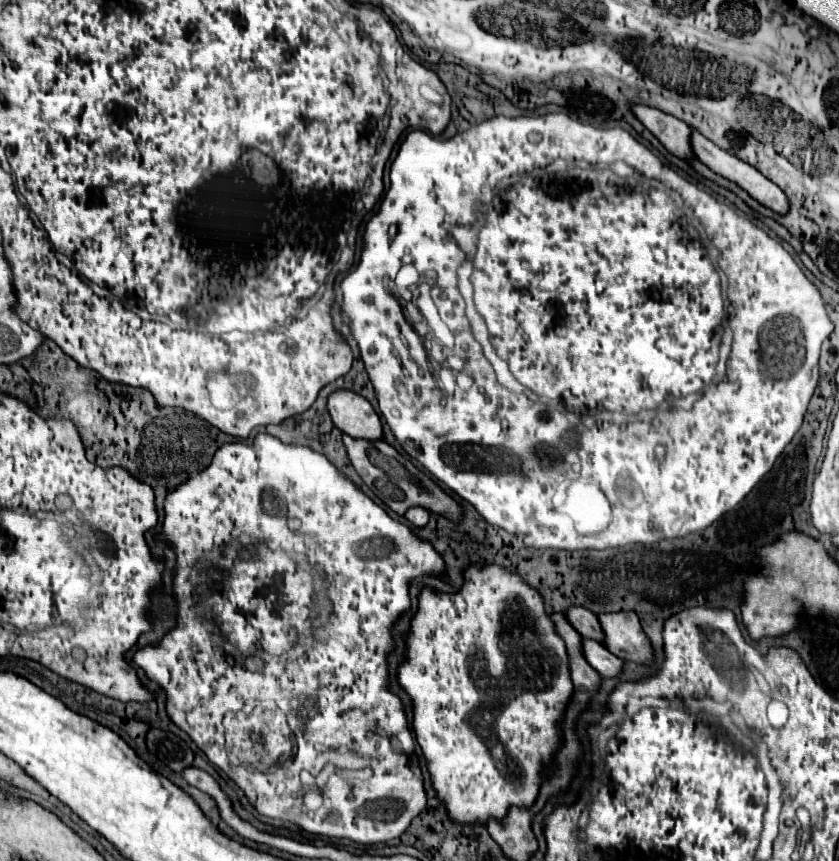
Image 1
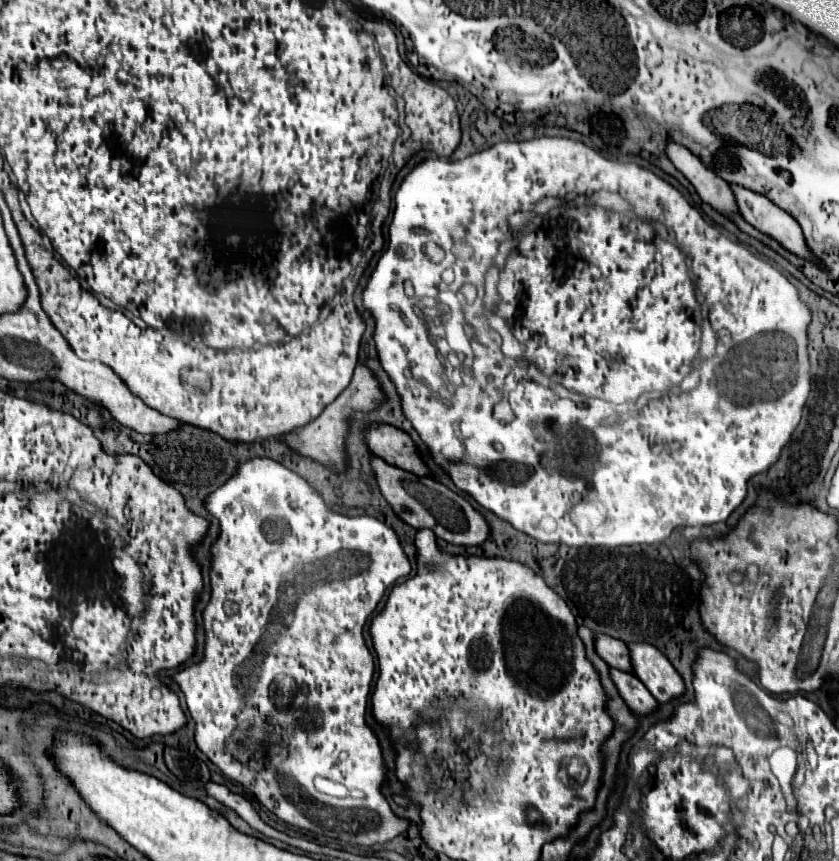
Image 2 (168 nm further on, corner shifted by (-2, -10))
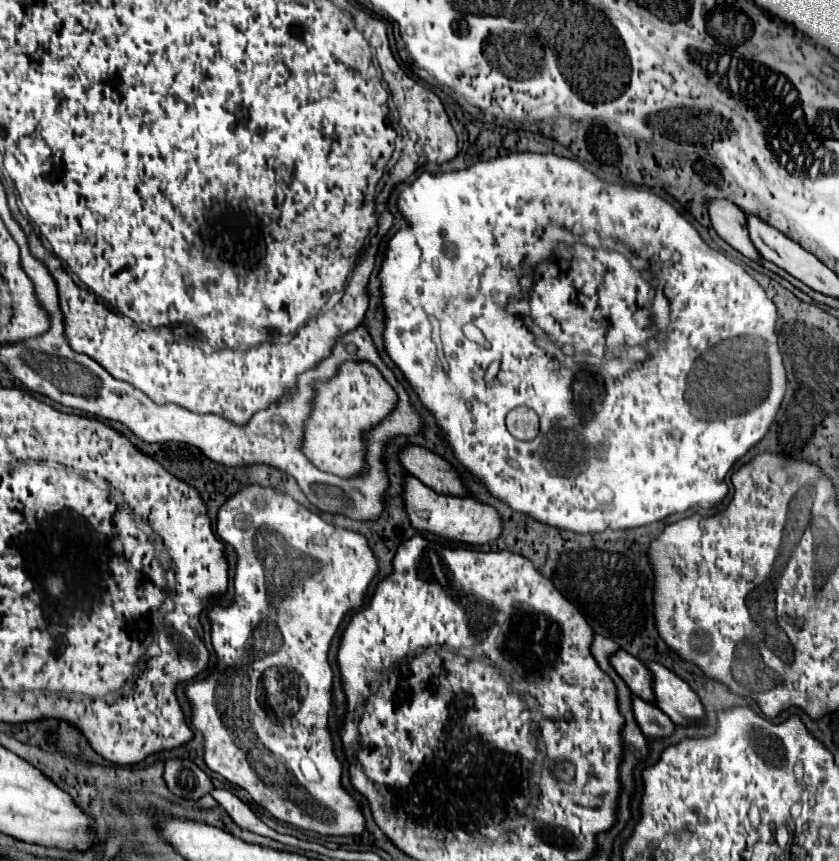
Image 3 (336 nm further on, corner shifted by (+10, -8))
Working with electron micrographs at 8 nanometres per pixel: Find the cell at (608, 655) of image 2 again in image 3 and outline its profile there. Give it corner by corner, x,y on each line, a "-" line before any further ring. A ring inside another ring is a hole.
620,650
618,654
612,656
612,666
638,698
654,704
652,674
648,674
648,666
642,660
638,660
632,654

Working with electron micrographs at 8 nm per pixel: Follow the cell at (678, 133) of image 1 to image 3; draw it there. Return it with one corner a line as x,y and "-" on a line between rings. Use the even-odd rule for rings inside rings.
716,200
708,204
708,212
714,230
724,242
728,242
734,250
738,250
742,256
750,258
752,262
762,264
762,256
758,254
758,250
752,246
752,240
748,238
746,214
738,206
726,200

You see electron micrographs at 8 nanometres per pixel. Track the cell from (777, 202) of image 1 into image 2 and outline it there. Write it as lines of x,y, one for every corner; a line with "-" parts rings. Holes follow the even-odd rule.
730,184
740,214
760,232
776,238
790,252
808,258
810,250
804,246
800,224
782,208
772,204
764,194
752,192
740,184

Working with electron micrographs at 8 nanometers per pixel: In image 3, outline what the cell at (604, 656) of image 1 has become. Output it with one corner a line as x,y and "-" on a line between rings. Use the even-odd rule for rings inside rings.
638,696
632,698
632,706
634,706
634,716
638,726
642,728
642,732
648,738
660,740
660,738
668,738
674,732
674,722
658,708
658,706
650,706
648,702
640,700

